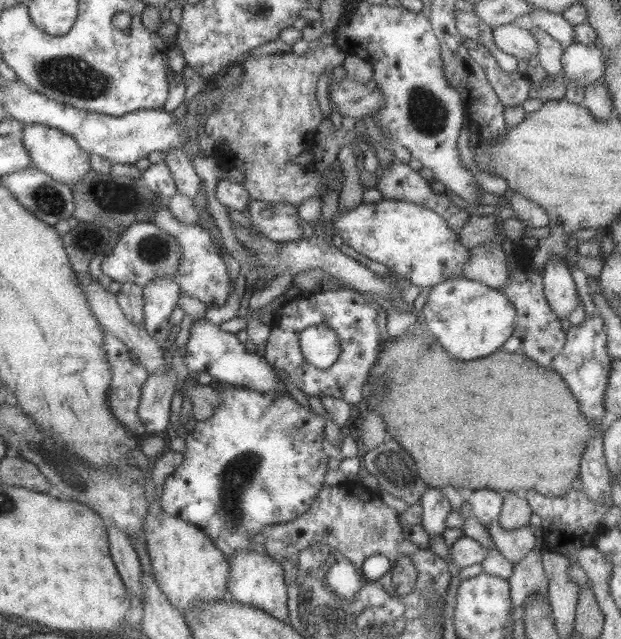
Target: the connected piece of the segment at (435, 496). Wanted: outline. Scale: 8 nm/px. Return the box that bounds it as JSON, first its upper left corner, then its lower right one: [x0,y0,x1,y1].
[419,487,450,536]

